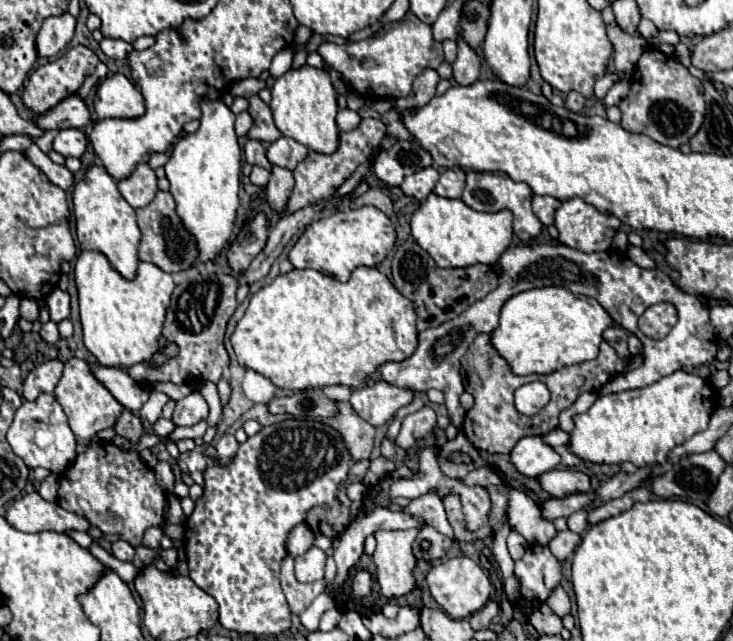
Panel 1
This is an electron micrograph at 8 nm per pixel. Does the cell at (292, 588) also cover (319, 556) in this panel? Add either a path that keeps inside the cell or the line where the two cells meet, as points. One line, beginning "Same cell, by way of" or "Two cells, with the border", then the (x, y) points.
Two cells, with the border (294, 559), (295, 576), (297, 577), (297, 580), (299, 580), (299, 582), (311, 583), (324, 579)

